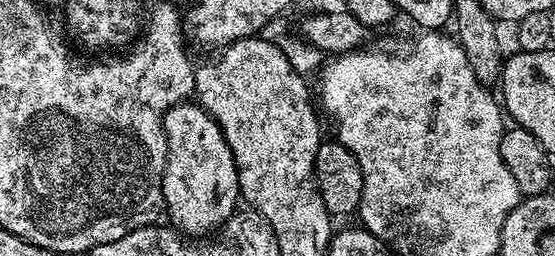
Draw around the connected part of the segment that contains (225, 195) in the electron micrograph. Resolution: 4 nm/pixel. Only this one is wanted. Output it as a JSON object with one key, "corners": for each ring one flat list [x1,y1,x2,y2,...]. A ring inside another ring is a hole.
{"corners":[[197,102,176,104,165,115,165,141,167,142,167,158,163,174,163,208,169,211,168,223,178,232,189,238,201,238,208,232,213,232,239,205,239,189,237,186,237,167,235,158,227,146,227,142,209,113]]}

